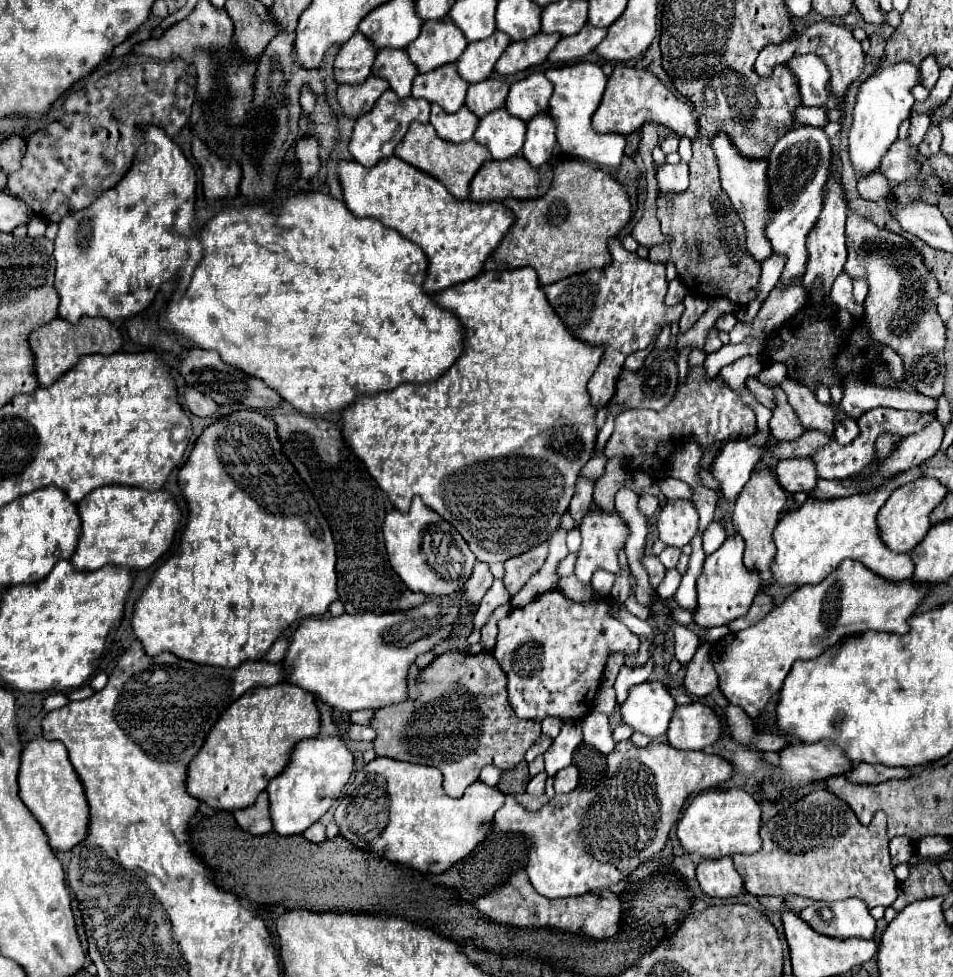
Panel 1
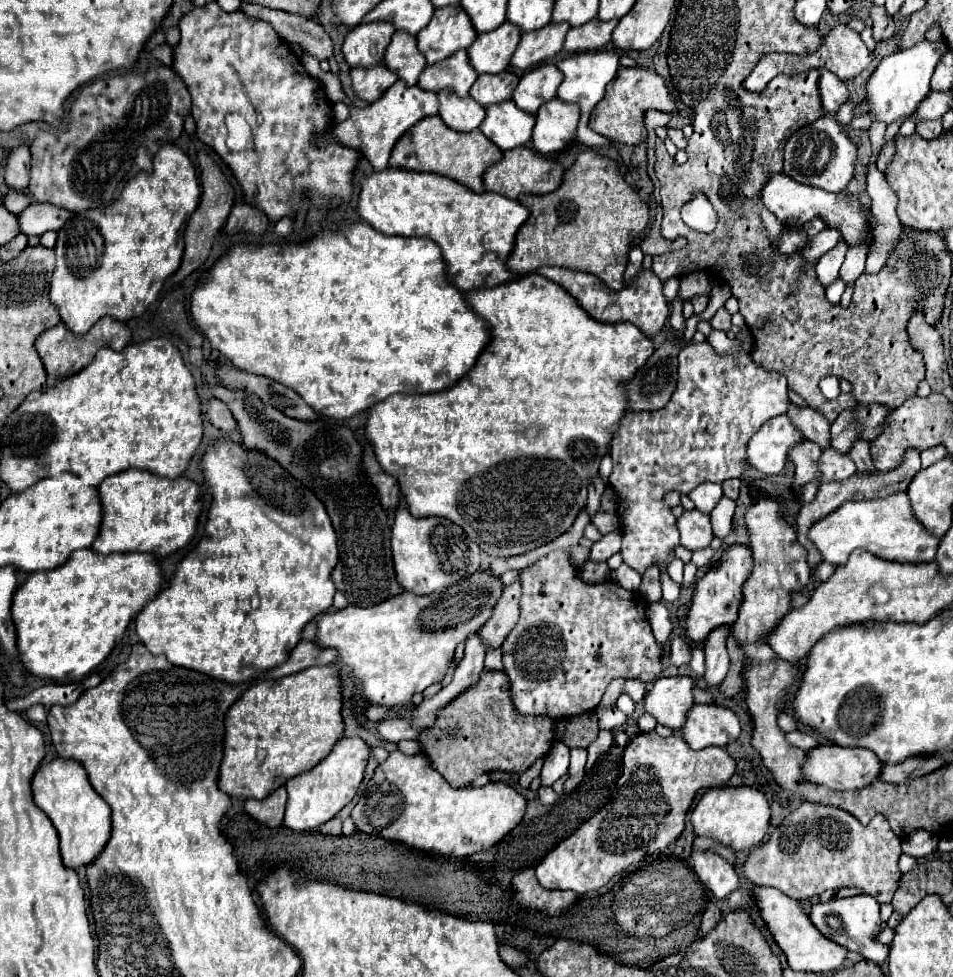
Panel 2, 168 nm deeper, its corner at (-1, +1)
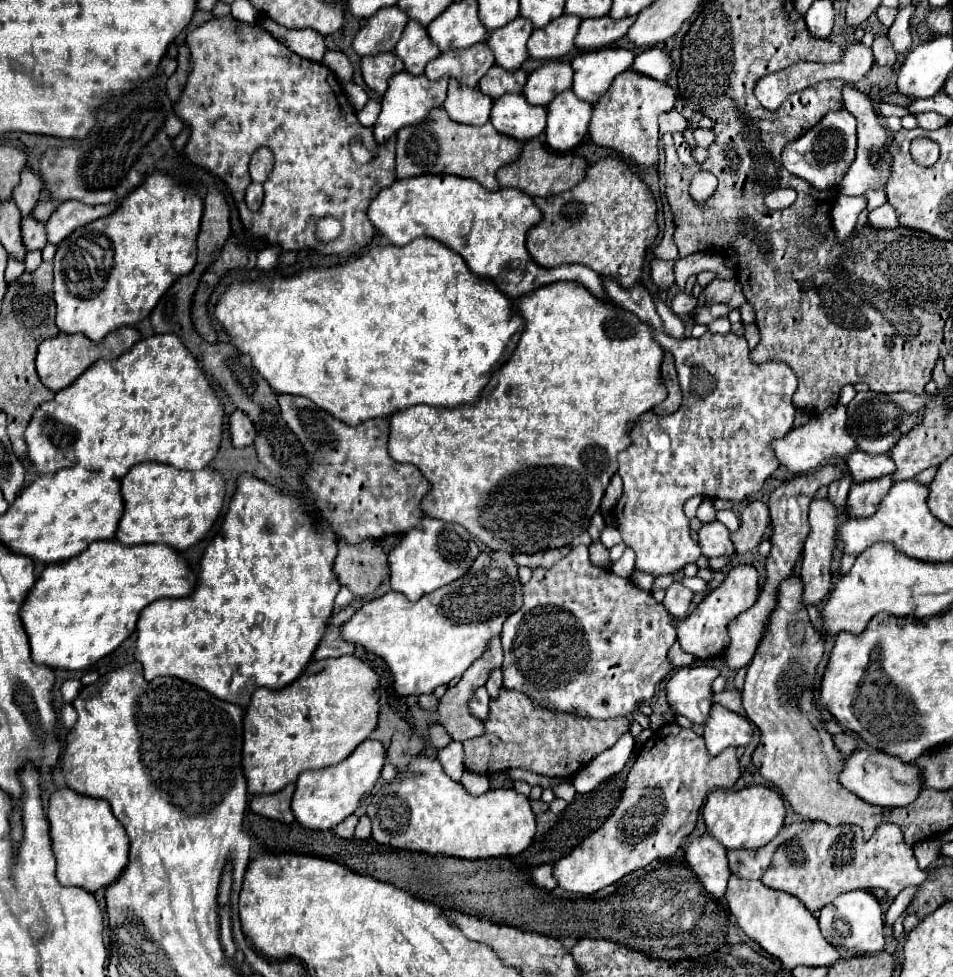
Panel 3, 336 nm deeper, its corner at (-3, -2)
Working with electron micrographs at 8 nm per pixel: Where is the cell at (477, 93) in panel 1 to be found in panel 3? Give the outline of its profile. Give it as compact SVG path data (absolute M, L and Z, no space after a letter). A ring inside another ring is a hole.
M492 65L488 73L480 79L478 87L482 89L482 93L490 95L492 99L498 99L506 93L522 93L526 79L528 79L528 73L524 69L506 71L500 65Z

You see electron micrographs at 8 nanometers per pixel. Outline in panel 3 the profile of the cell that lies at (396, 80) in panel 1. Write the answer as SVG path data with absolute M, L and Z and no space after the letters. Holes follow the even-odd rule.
M408 21L394 53L404 61L404 67L412 75L422 75L428 61L436 59L440 49L432 43L428 31L418 21Z

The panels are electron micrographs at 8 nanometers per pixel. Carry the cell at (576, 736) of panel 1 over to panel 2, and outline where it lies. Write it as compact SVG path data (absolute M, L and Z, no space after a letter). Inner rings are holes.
M558 740L552 744L550 752L544 756L544 766L542 766L542 784L552 786L558 778L562 778L568 772L568 760L570 760L570 750L568 746Z

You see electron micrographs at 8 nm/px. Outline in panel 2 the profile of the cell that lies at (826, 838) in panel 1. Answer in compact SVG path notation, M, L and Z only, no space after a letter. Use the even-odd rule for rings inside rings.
M802 802L792 814L782 820L780 826L774 828L774 832L762 846L756 846L750 852L744 864L744 876L754 886L770 886L796 900L806 900L832 888L860 888L864 890L864 894L874 896L882 904L892 902L898 878L902 876L898 870L900 854L900 838L890 830L888 820L882 814L874 816L872 822L864 828L852 814L836 806L824 806L820 802Z

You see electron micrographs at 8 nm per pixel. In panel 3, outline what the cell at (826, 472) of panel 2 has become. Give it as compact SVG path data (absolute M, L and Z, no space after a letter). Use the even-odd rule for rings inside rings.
M854 451L846 461L848 461L848 469L856 483L880 479L886 475L892 477L896 473L896 465L888 453L870 455L864 451Z

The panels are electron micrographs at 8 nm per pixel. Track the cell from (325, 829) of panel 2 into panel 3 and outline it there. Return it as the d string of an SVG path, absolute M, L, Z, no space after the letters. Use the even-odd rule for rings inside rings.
M350 815L348 819L344 819L334 831L338 837L342 839L352 839L354 837L354 829L356 829L356 823L358 823L358 817L356 815Z

